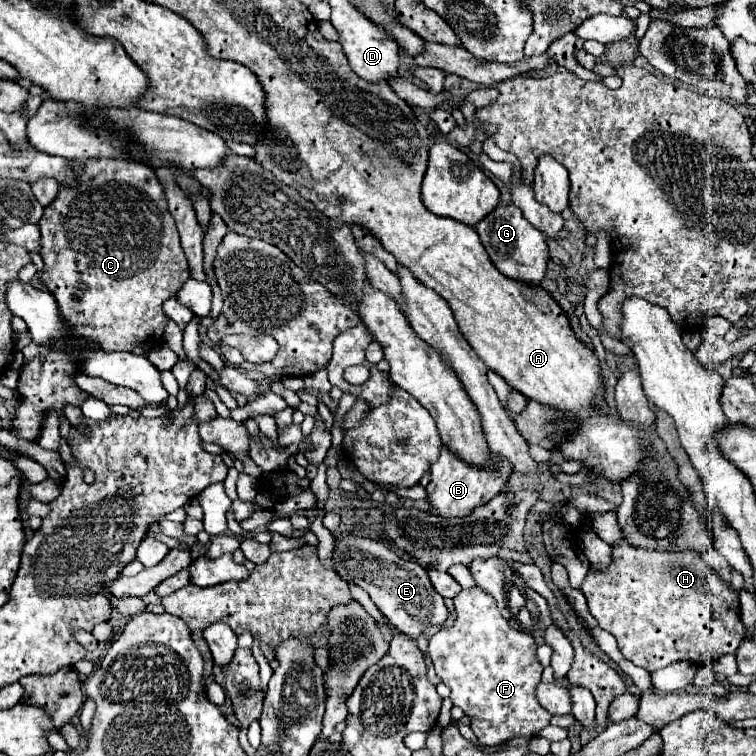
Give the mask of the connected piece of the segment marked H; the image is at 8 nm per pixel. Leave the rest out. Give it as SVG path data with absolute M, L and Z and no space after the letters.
M622 542L612 548L612 564L606 572L588 572L582 582L582 594L586 594L590 614L598 620L598 624L616 636L624 658L648 672L678 660L710 666L720 656L734 654L744 640L736 592L732 592L726 582L718 580L716 572L702 556L694 556L694 552L642 552Z

